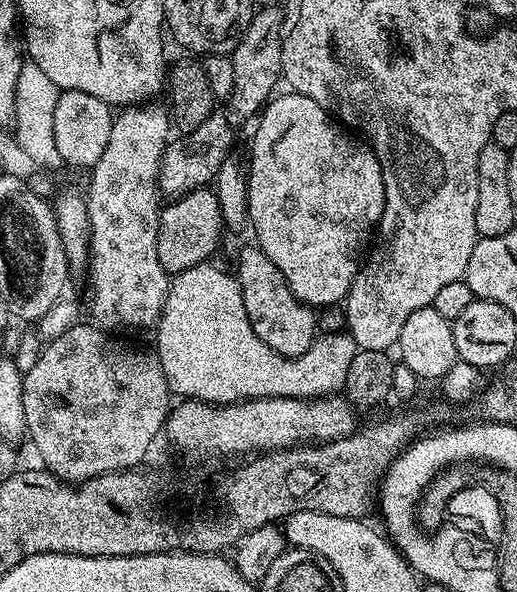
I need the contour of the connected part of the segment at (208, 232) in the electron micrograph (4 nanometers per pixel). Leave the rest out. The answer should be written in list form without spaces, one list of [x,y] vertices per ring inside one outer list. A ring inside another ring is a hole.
[[[210,187],[198,188],[184,196],[176,196],[159,214],[157,230],[157,258],[169,274],[178,274],[198,264],[208,263],[219,248],[219,239],[225,236],[221,206]]]

